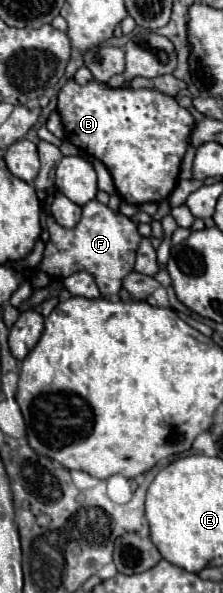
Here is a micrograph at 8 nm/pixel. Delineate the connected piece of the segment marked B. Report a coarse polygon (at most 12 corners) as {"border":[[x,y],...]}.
{"border":[[69,80],[65,140],[121,200],[169,198],[193,116],[147,88]]}

